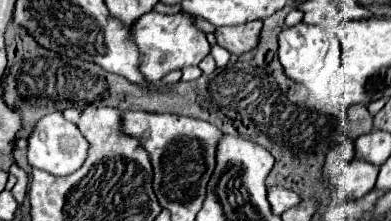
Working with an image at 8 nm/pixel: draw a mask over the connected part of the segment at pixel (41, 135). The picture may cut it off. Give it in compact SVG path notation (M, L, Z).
M52 112L52 114L44 116L36 124L32 136L28 138L28 162L30 162L30 166L44 170L48 174L54 174L54 176L68 176L68 174L76 172L86 160L86 150L88 150L86 138L60 112Z

